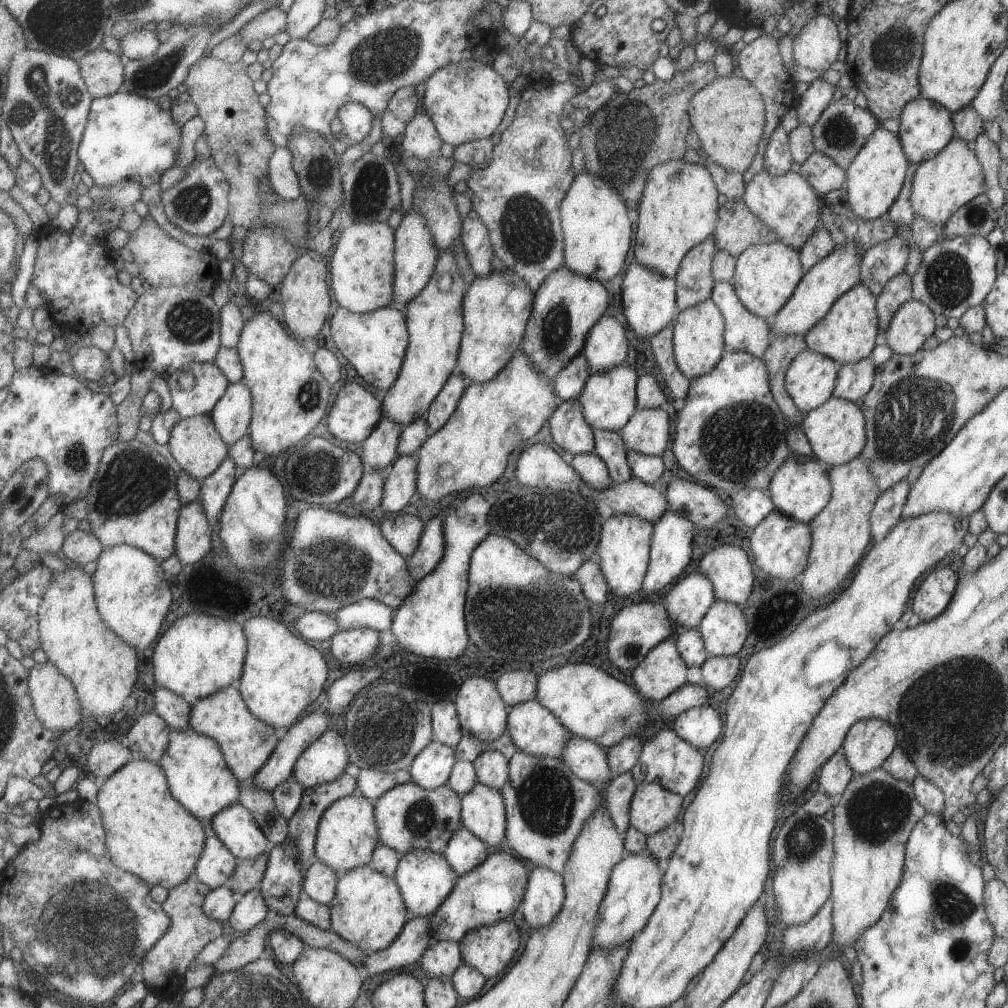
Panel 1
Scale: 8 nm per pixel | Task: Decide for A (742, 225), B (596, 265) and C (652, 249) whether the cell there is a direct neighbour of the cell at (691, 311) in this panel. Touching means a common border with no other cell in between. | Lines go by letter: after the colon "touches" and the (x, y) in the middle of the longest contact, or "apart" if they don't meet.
A: apart
B: apart
C: apart

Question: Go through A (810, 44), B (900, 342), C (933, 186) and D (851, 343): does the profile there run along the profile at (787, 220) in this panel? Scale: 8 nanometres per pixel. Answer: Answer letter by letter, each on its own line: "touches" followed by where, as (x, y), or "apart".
A: apart
B: apart
C: apart
D: apart

